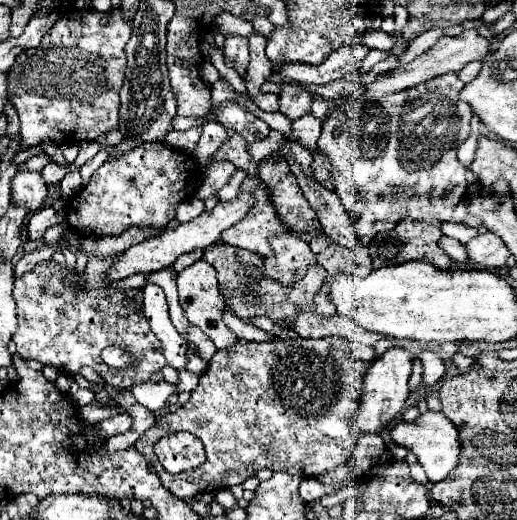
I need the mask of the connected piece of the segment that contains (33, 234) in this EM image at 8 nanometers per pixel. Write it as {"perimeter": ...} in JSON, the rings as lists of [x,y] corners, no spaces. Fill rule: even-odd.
{"perimeter":[[[53,207],[37,209],[37,213],[31,213],[27,223],[27,241],[43,241],[45,231],[57,223],[65,223],[65,219],[59,217]]]}

